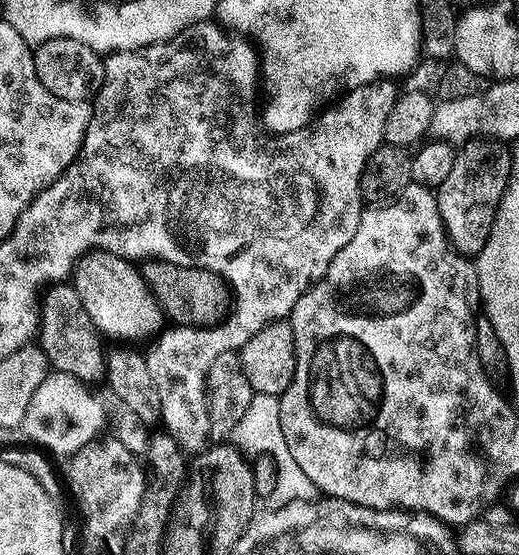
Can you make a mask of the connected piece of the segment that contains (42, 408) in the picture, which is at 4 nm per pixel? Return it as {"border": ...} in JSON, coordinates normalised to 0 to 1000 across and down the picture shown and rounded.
{"border":[[[96,670],[83,690],[67,697],[67,712],[60,712],[60,726],[52,726],[52,748],[37,768],[39,778],[48,778],[64,793],[58,796],[66,804],[96,818],[131,820],[145,814],[170,795],[181,793],[202,766],[202,737],[193,719],[171,701],[177,699],[166,688],[137,676]]]}

